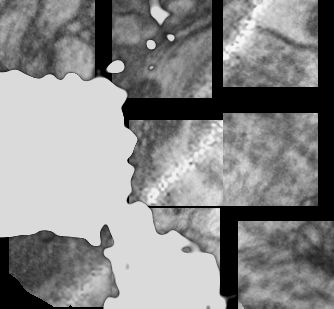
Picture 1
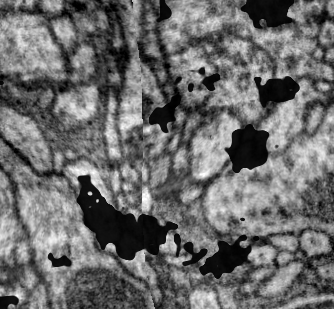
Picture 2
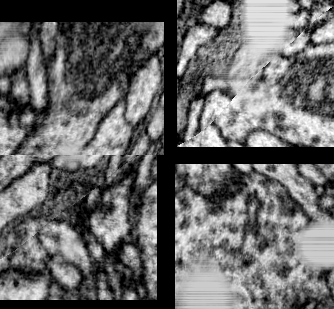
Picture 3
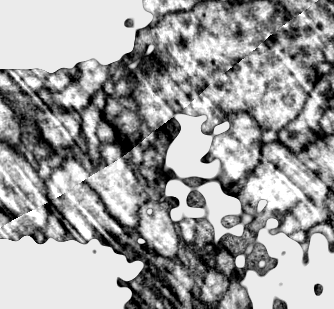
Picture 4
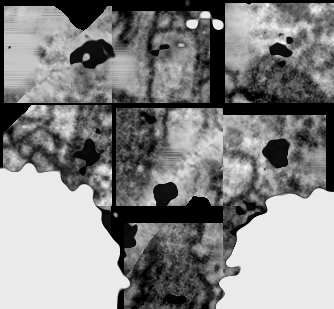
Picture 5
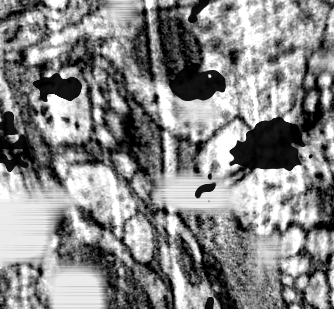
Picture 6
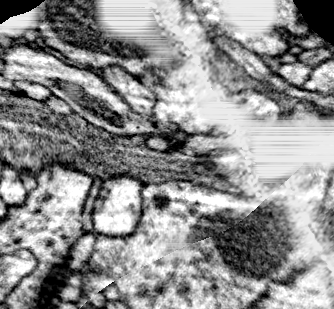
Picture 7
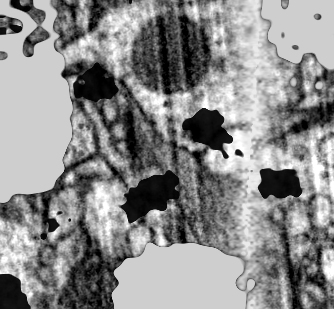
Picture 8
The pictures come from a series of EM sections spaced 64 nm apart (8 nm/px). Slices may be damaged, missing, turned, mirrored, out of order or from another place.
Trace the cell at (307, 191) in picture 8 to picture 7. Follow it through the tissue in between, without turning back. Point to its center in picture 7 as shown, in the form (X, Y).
(45, 223)

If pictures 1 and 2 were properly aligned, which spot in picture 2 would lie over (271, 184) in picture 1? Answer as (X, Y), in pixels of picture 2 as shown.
(281, 65)

